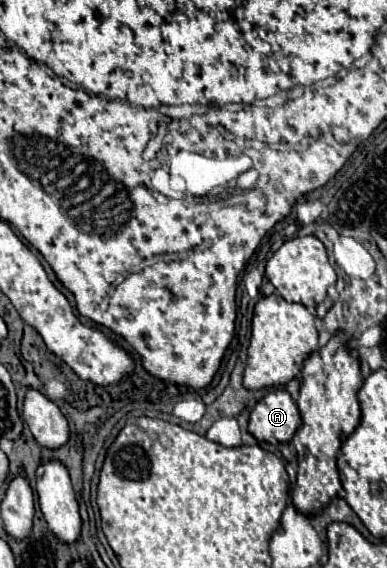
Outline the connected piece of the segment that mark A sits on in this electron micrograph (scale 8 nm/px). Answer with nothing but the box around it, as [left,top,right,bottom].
[250,388,302,442]

